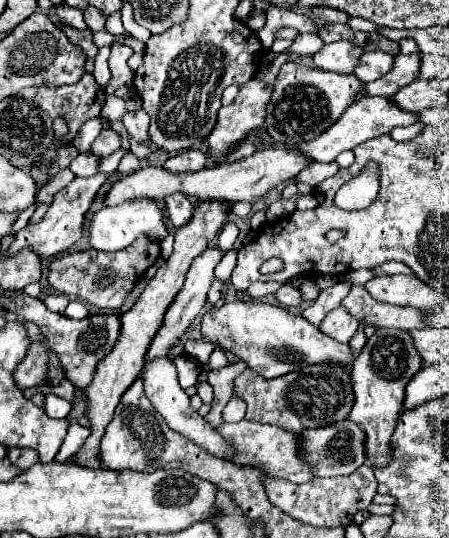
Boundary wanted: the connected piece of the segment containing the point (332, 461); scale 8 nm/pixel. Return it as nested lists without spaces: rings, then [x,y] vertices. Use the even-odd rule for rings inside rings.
[[[344,419],[342,423],[334,423],[330,427],[320,427],[316,431],[302,431],[302,455],[314,463],[314,475],[316,477],[332,477],[332,475],[350,475],[354,473],[364,461],[364,447],[362,447],[362,431],[356,423],[350,423],[350,419]]]

